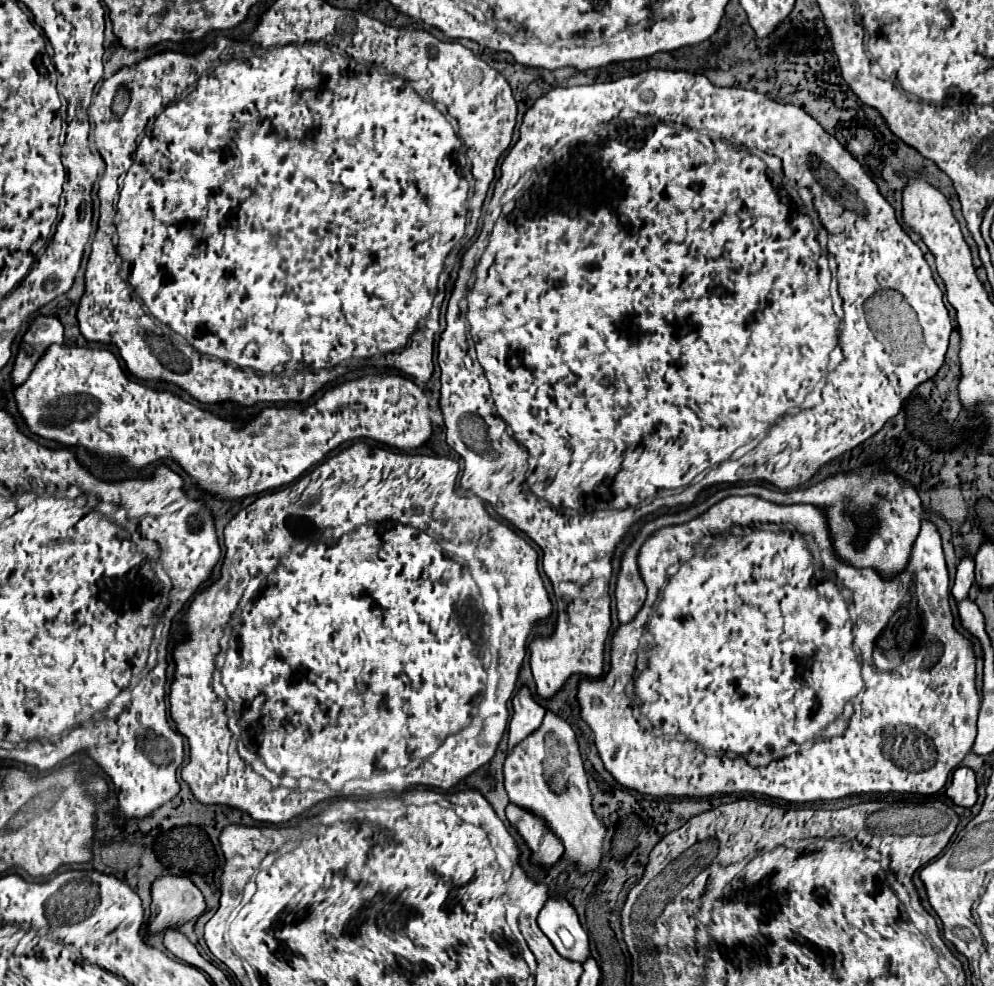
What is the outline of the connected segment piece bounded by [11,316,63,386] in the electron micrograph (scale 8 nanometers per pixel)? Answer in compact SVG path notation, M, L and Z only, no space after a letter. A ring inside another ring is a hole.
M55 316L33 318L19 344L15 366L11 372L11 386L23 384L31 374L31 370L35 368L39 356L43 356L43 352L51 344L59 344L59 342L63 342L63 326Z

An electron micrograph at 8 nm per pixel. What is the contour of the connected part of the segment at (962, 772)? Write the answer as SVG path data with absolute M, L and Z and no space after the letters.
M957 768L953 772L951 784L947 788L947 796L957 804L971 808L977 802L977 782L975 772L971 768Z

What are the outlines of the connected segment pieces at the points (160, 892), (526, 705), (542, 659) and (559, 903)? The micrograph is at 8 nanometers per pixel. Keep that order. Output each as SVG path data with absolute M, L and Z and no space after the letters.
M161 876L161 878L157 878L153 884L153 890L151 890L151 896L153 896L151 920L149 920L151 934L163 934L169 928L191 922L191 920L199 918L207 908L201 890L187 876Z
M521 688L513 698L513 716L509 722L509 752L541 726L543 716L545 710L531 696L529 688Z
M565 600L571 604L571 612L561 612L561 620L557 622L557 630L551 638L537 638L529 646L531 650L531 670L535 674L537 696L543 700L551 700L569 676L577 674L583 678L601 678L603 676L603 654L605 640L609 638L611 628L611 600Z
M549 898L539 914L539 926L563 958L581 964L591 958L589 932L579 924L577 914L567 900Z

